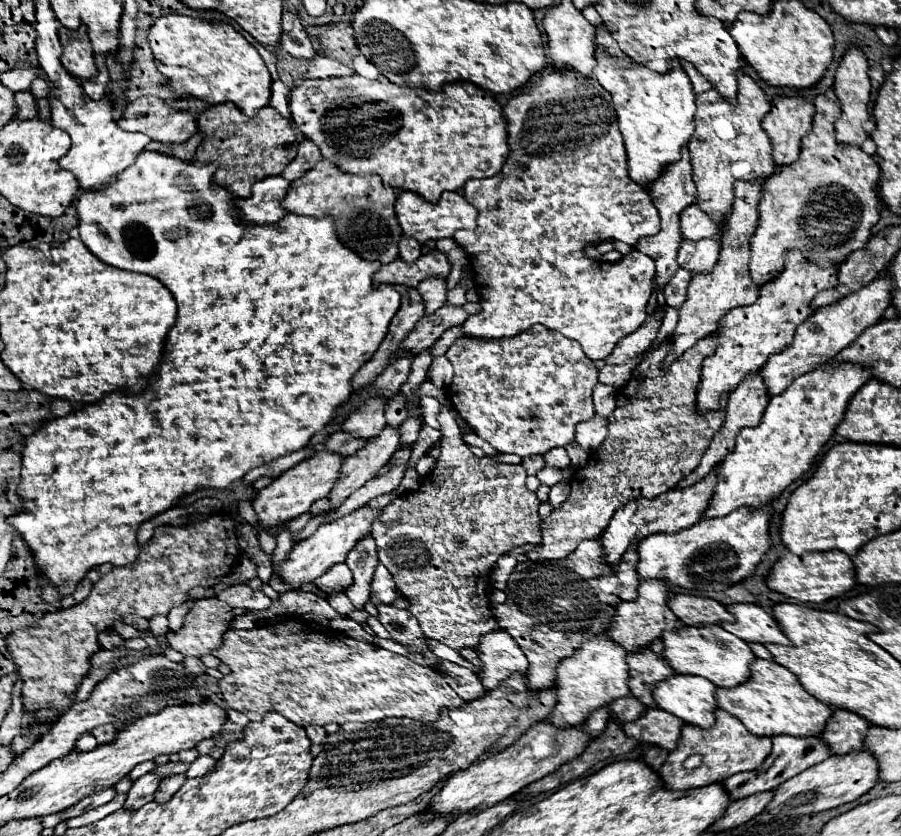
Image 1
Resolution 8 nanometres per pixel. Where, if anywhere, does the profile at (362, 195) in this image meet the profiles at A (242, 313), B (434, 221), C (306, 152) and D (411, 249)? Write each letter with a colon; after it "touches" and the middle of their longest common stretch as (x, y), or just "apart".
A: touches (336, 235)
B: touches (396, 216)
C: touches (306, 172)
D: touches (398, 248)

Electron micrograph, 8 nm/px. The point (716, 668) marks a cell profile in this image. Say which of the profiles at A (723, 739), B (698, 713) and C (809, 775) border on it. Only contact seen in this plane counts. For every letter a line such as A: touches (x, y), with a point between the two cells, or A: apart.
A: apart
B: touches (698, 676)
C: apart

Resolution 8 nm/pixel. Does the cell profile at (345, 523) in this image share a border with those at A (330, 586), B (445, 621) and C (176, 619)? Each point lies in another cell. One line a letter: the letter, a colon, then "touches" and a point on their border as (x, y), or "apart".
A: touches (327, 570)
B: touches (374, 520)
C: apart

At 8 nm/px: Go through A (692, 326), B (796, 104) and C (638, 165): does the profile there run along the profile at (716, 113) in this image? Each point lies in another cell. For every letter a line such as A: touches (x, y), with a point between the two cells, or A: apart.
A: touches (733, 197)
B: touches (768, 136)
C: touches (694, 120)

